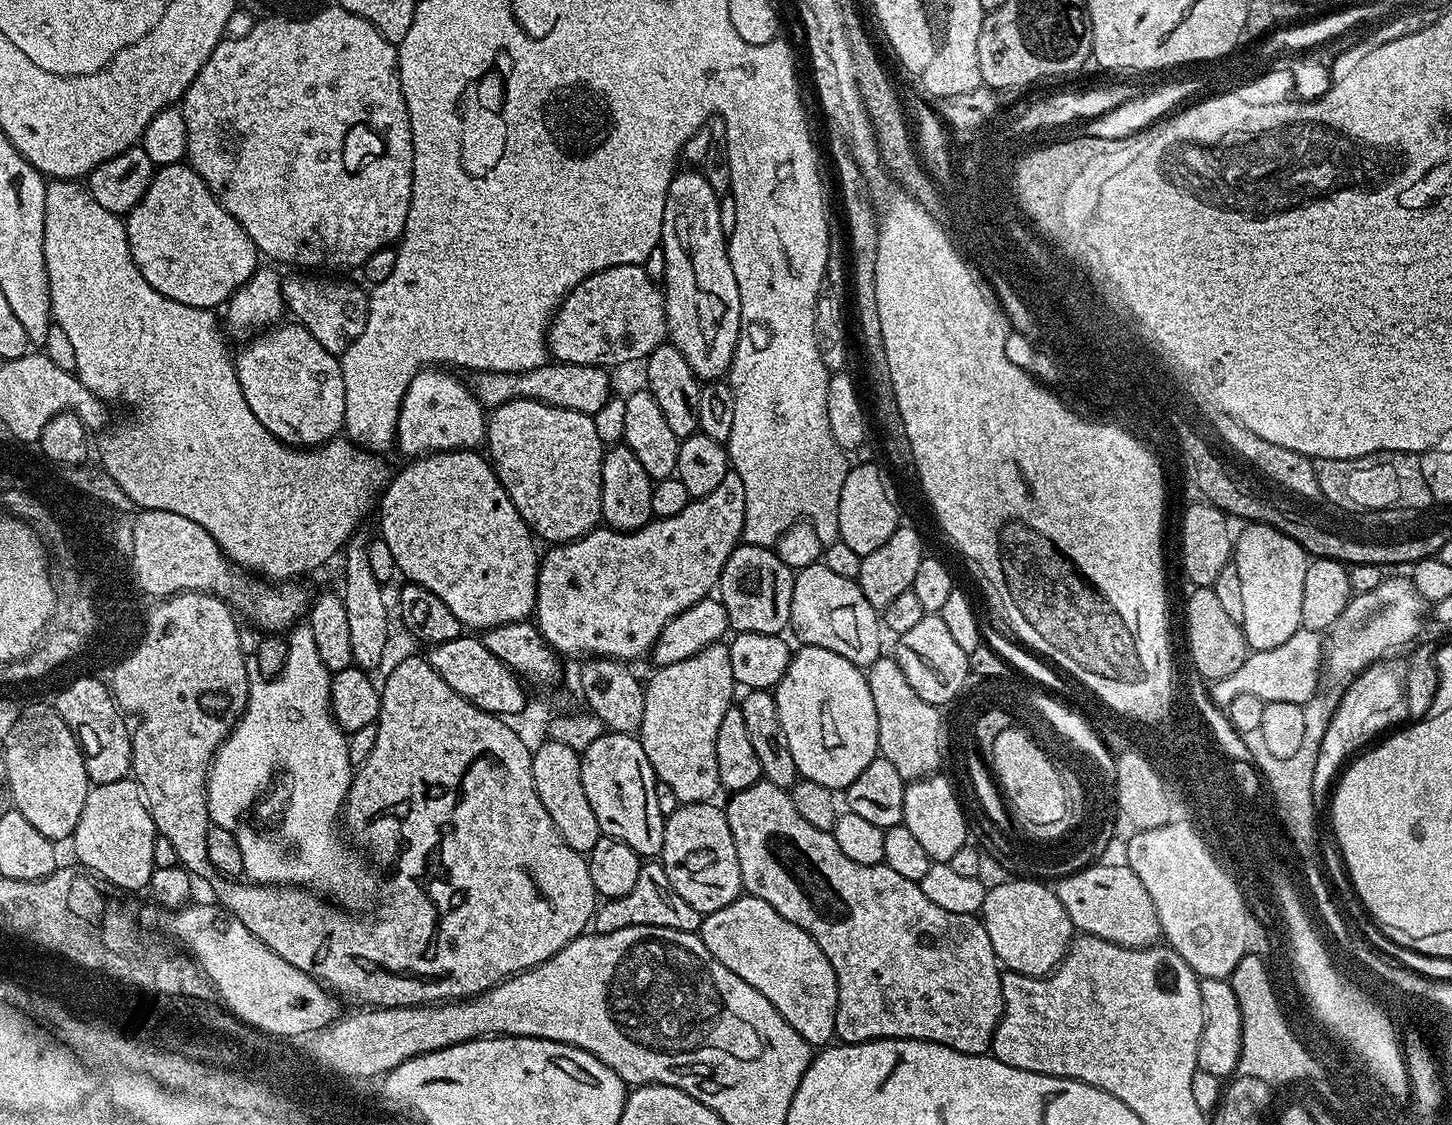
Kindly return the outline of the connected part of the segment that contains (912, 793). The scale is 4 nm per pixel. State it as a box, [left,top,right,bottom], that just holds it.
[903,774,970,862]

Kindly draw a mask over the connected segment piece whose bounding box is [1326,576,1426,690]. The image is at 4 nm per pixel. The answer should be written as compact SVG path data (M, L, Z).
M1396 576L1393 580L1381 579L1370 594L1353 595L1346 610L1338 614L1338 622L1328 627L1326 633L1326 680L1343 689L1362 670L1376 660L1383 660L1391 648L1408 644L1420 632L1426 602L1412 585L1411 579Z

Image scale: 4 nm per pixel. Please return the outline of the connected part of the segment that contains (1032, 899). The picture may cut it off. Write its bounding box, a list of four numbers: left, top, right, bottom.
[979,878,1074,976]

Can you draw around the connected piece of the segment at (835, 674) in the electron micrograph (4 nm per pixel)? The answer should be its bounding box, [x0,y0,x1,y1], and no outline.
[774,644,880,790]

